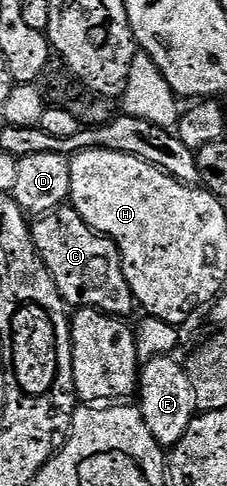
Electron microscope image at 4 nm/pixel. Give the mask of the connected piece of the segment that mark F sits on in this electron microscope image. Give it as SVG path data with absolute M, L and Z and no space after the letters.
M159 355L153 361L142 364L137 388L137 406L143 414L149 433L153 433L160 447L170 449L179 443L197 414L193 385L187 376L186 366L182 362L178 363L171 355Z

